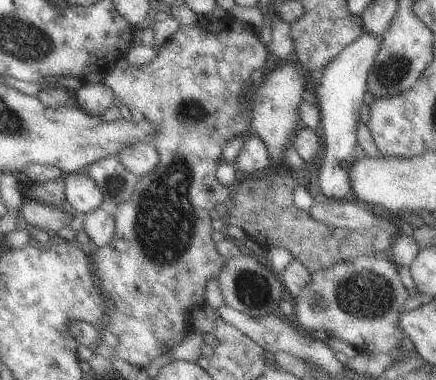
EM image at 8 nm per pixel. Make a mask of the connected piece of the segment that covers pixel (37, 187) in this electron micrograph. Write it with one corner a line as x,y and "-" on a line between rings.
58,178
49,182
17,182
25,201
39,202
41,206
53,206
63,210
65,198
66,179

